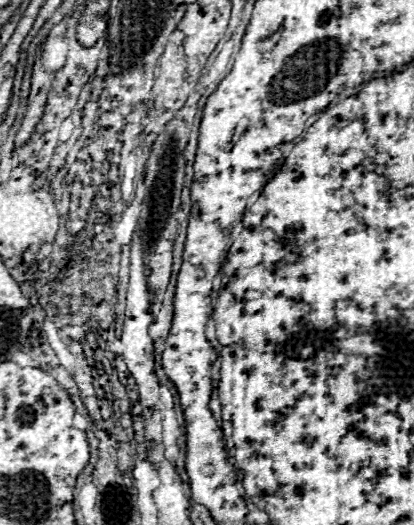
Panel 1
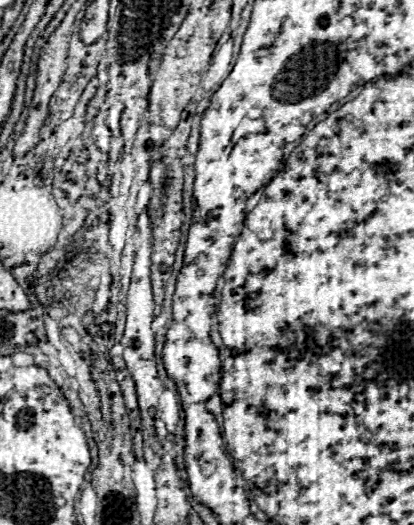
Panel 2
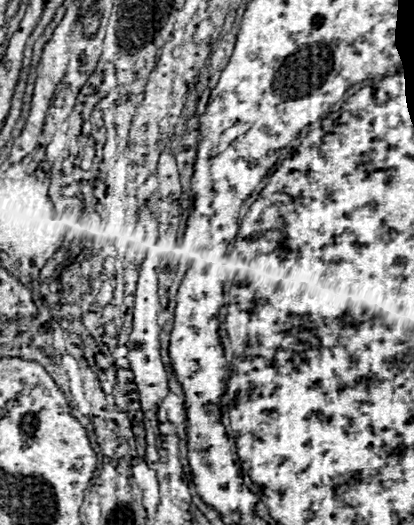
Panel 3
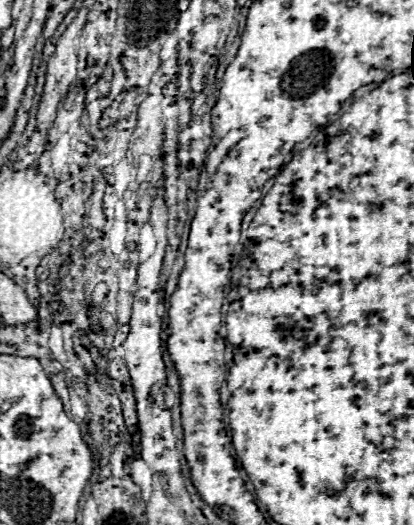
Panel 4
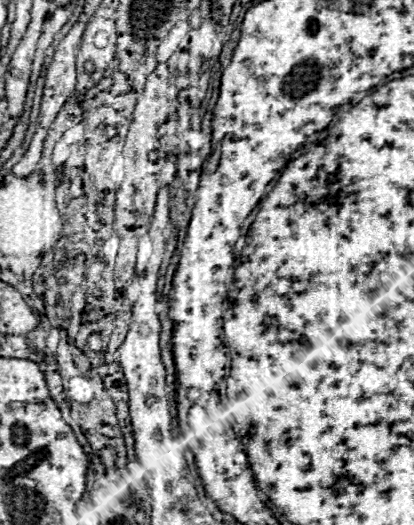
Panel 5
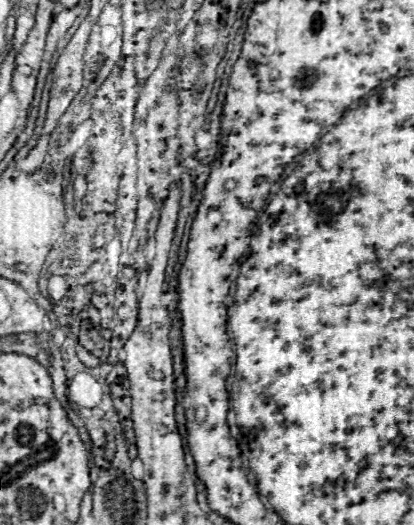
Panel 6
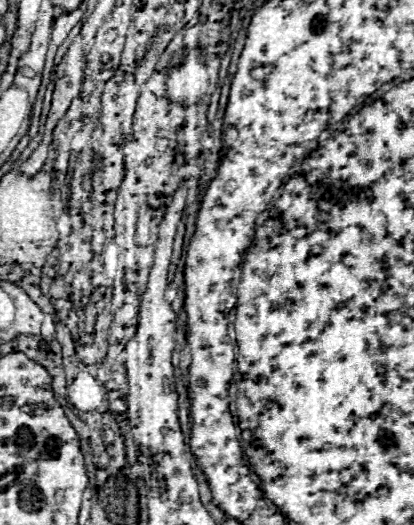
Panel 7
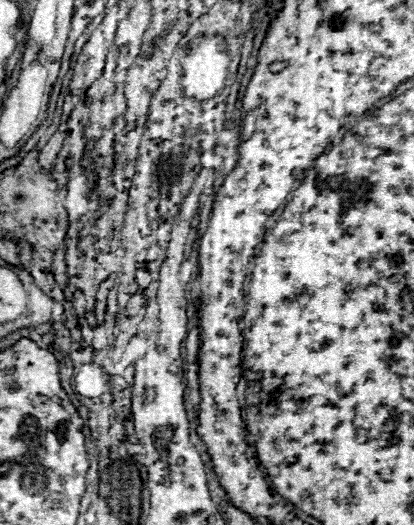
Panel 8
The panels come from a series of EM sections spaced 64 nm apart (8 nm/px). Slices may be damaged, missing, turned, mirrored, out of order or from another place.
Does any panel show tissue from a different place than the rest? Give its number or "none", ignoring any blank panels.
none

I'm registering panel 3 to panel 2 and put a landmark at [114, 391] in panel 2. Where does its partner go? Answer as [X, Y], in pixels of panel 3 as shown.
[118, 392]

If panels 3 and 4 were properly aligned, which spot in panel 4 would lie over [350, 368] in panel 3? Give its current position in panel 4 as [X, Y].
[346, 367]

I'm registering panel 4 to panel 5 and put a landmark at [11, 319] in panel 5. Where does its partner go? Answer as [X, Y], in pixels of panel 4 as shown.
[15, 316]

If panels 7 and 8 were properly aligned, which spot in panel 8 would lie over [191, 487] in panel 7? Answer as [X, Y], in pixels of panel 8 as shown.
[194, 477]

